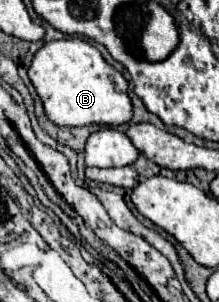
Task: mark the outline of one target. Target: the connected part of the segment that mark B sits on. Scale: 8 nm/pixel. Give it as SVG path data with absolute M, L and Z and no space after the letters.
M64 38L46 42L30 64L28 76L38 90L48 118L56 126L88 126L108 124L120 126L130 122L134 106L128 96L126 78L110 66L100 50L80 38Z

